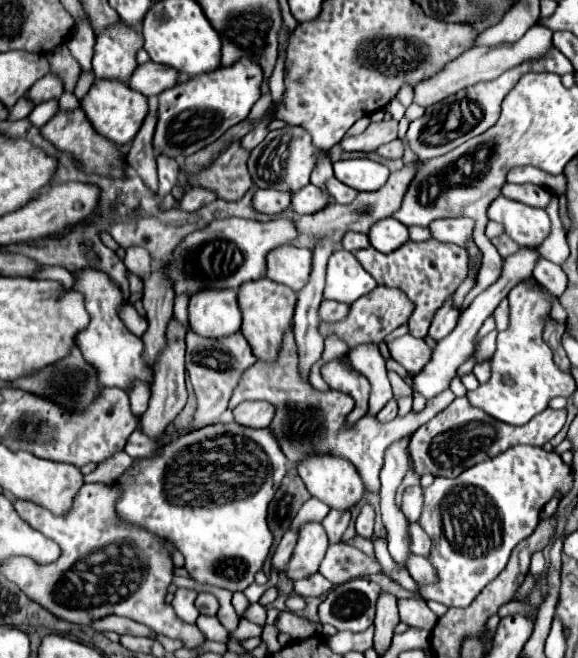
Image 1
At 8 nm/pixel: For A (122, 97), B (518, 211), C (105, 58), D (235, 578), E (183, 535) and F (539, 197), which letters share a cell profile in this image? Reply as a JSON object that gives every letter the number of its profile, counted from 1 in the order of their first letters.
{"A":1,"B":2,"C":3,"D":4,"E":4,"F":5}

